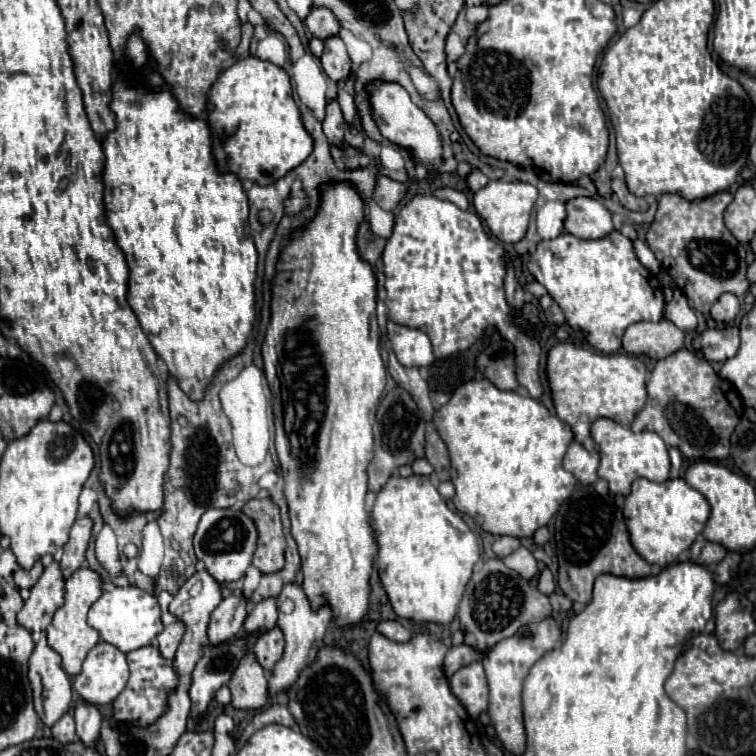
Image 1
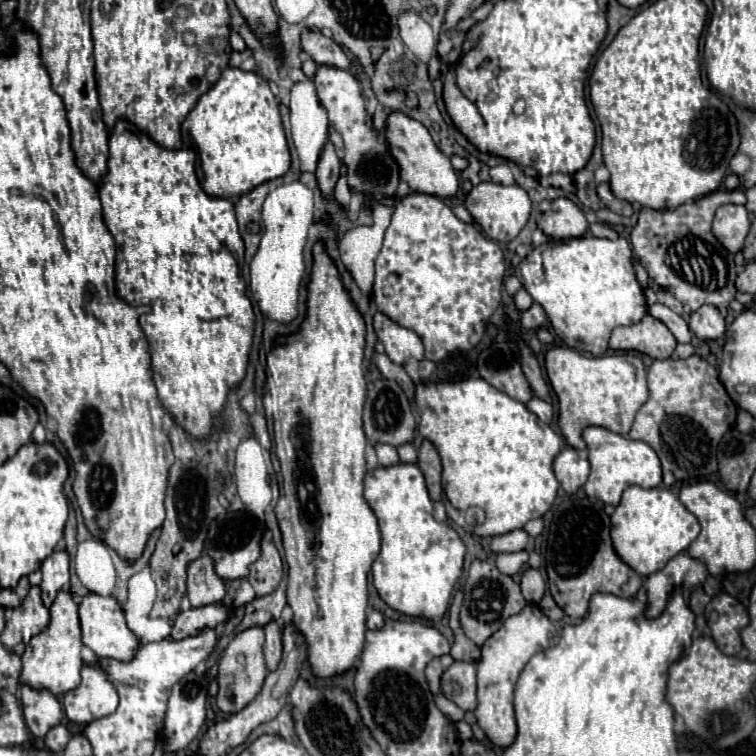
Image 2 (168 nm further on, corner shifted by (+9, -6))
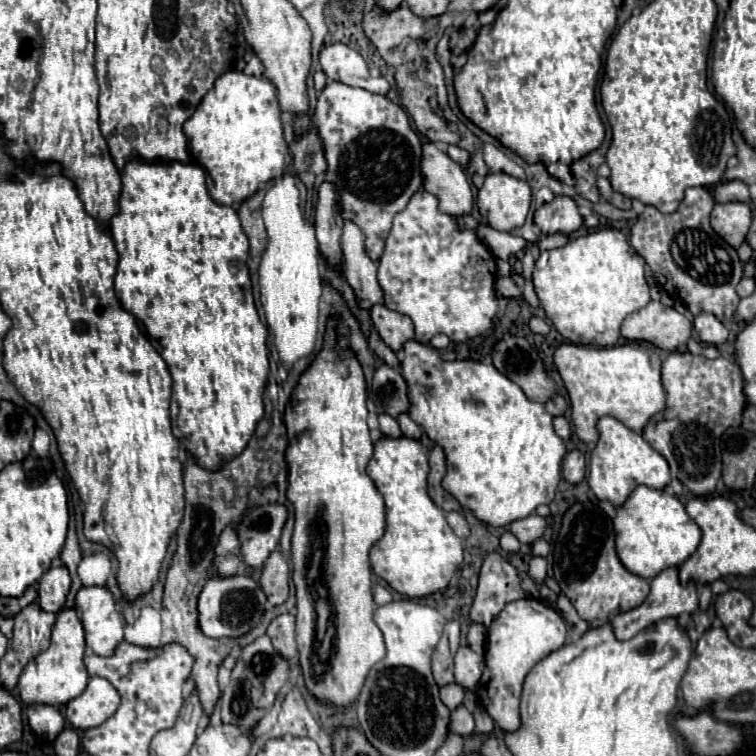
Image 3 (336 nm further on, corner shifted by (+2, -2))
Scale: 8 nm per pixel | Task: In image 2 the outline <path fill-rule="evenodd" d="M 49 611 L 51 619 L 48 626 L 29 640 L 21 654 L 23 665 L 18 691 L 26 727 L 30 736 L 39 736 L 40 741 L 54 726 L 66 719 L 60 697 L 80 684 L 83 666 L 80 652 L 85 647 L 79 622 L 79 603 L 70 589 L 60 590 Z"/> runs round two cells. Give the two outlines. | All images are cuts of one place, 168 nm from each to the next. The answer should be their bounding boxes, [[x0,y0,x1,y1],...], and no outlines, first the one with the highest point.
[[20,589,85,696],[18,684,66,741]]

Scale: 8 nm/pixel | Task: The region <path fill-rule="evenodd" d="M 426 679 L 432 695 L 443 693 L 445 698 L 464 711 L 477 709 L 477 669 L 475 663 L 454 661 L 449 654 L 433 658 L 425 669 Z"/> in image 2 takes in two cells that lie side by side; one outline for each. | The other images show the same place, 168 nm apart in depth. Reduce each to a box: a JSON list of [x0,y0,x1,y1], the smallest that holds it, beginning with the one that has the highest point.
[[426,654,454,695],[442,661,477,711]]

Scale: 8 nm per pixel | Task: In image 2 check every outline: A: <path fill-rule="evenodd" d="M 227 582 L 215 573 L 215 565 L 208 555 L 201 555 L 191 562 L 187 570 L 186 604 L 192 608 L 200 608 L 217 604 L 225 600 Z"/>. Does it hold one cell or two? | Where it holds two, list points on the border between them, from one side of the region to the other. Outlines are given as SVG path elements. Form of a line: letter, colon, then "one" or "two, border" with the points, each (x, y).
A: one

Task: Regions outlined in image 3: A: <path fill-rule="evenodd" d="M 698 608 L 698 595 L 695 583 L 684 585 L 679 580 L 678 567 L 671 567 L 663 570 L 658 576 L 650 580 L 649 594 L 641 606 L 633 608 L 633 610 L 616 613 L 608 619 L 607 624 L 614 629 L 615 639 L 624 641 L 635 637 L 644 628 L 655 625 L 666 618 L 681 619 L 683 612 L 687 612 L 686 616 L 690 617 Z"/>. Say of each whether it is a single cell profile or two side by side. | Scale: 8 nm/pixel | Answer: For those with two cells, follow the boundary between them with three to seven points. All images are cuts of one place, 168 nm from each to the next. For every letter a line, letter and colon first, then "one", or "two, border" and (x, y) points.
A: one

